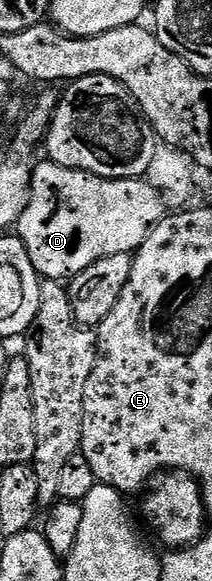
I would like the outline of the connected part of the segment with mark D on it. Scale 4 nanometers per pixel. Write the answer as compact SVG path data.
M44 159L31 175L29 206L21 214L17 235L44 281L69 282L101 258L134 253L164 215L163 198L146 179L103 180Z

